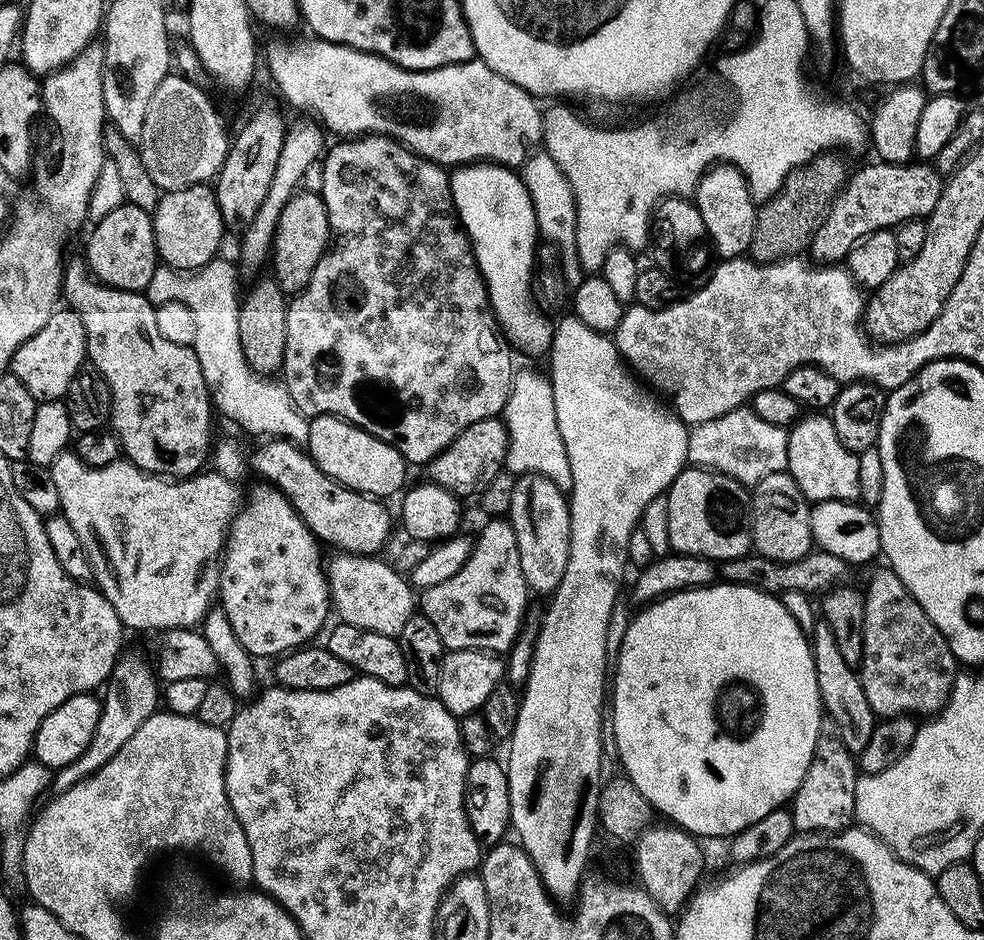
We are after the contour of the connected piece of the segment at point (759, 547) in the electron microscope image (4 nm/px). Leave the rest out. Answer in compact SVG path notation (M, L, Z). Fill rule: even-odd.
M786 470L766 474L762 482L751 489L752 494L752 546L759 555L778 562L794 562L813 551L810 530L810 501L802 494L798 482Z

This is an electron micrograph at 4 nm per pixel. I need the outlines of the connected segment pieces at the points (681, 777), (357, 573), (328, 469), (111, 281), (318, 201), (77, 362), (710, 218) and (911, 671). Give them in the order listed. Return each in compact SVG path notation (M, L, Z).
M716 582L706 588L689 588L682 592L674 592L671 596L663 597L647 606L641 607L639 611L640 613L637 616L635 613L628 621L628 629L620 647L620 654L614 660L614 679L610 684L610 715L614 722L614 738L618 742L618 763L624 767L621 768L623 775L632 780L634 786L638 786L638 790L642 795L652 803L653 809L659 815L661 812L664 815L661 817L667 818L676 827L683 828L686 832L691 832L697 838L705 838L704 836L725 836L725 838L731 838L737 832L746 830L746 826L758 822L758 818L763 818L764 815L770 814L770 810L785 807L791 801L792 795L798 790L798 786L806 774L806 766L810 766L810 758L814 754L814 742L818 738L818 730L820 729L822 709L820 706L820 695L818 694L818 678L814 674L814 658L812 657L812 645L809 637L798 626L798 622L794 622L794 618L790 618L783 599L767 592L759 592L753 588L748 588L745 584Z
M340 552L331 561L326 564L326 575L328 578L328 591L330 593L330 604L338 615L339 623L358 626L362 630L370 630L374 634L386 634L387 636L399 637L402 626L410 622L414 614L415 606L418 600L414 595L414 589L407 579L399 576L401 573L395 567L391 568L384 558L373 558L370 556L353 556L351 552Z
M314 416L309 419L308 424L309 440L306 451L331 480L336 480L356 492L362 492L365 496L377 498L388 498L384 496L392 496L405 487L404 479L410 468L402 454L394 450L394 446L374 438L374 434L340 416Z
M126 202L118 210L110 210L106 218L95 221L93 228L96 229L88 236L88 249L82 253L88 271L110 288L143 293L158 267L152 212Z
M316 190L304 191L297 191L296 195L290 198L290 202L286 202L286 210L282 210L278 218L276 236L272 240L270 272L285 294L295 294L306 287L318 262L330 247L332 231L328 225L328 211L324 205L324 197Z
M57 310L46 326L34 334L34 338L22 342L22 346L14 350L10 371L16 375L18 382L22 382L22 386L26 386L26 390L30 390L37 402L58 400L66 394L70 378L74 378L74 374L85 367L87 354L88 339L82 318L78 318L78 314L71 310Z
M717 162L705 171L694 193L698 214L702 214L707 239L712 239L717 257L740 258L749 251L754 238L757 201L753 200L748 189L747 178L733 164Z
M881 566L869 578L863 593L862 658L858 671L870 710L878 718L909 714L916 718L931 717L950 698L958 675L956 655L891 568Z

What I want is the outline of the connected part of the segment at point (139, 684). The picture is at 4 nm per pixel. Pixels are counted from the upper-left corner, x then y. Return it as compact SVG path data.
M127 656L117 660L103 685L104 696L102 695L100 700L98 727L94 730L94 738L90 738L90 746L86 746L86 750L77 760L55 773L54 788L57 793L65 792L70 786L85 780L88 776L94 775L99 768L106 766L106 762L110 762L110 758L114 758L114 754L118 754L118 750L122 750L122 746L130 742L134 730L138 730L138 726L142 726L146 718L158 711L158 705L162 700L162 688L153 665L149 661L147 664L146 661L139 660L136 656Z

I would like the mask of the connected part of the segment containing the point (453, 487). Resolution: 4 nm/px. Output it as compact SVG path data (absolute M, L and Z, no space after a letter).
M488 416L484 420L474 422L474 426L466 426L446 450L442 450L426 465L427 479L433 484L442 486L453 492L458 498L474 497L490 486L490 482L504 468L504 459L508 453L508 427L503 419Z

